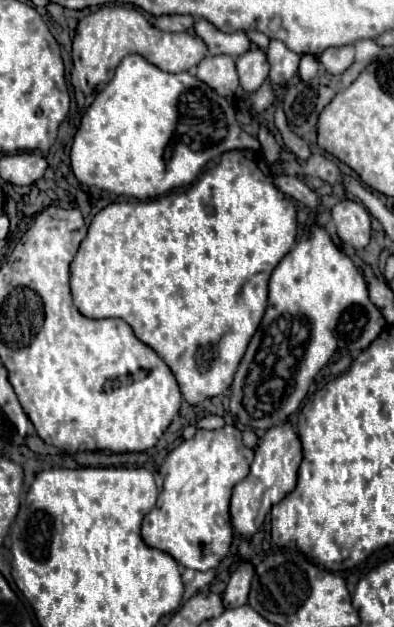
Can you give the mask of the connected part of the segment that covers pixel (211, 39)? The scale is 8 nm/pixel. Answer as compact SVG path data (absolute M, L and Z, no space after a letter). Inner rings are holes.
M197 19L195 31L205 41L211 55L225 53L225 55L241 57L245 55L245 51L251 49L251 41L243 31L223 33L223 31L217 31L217 27L213 27L213 23L209 23L207 19Z

